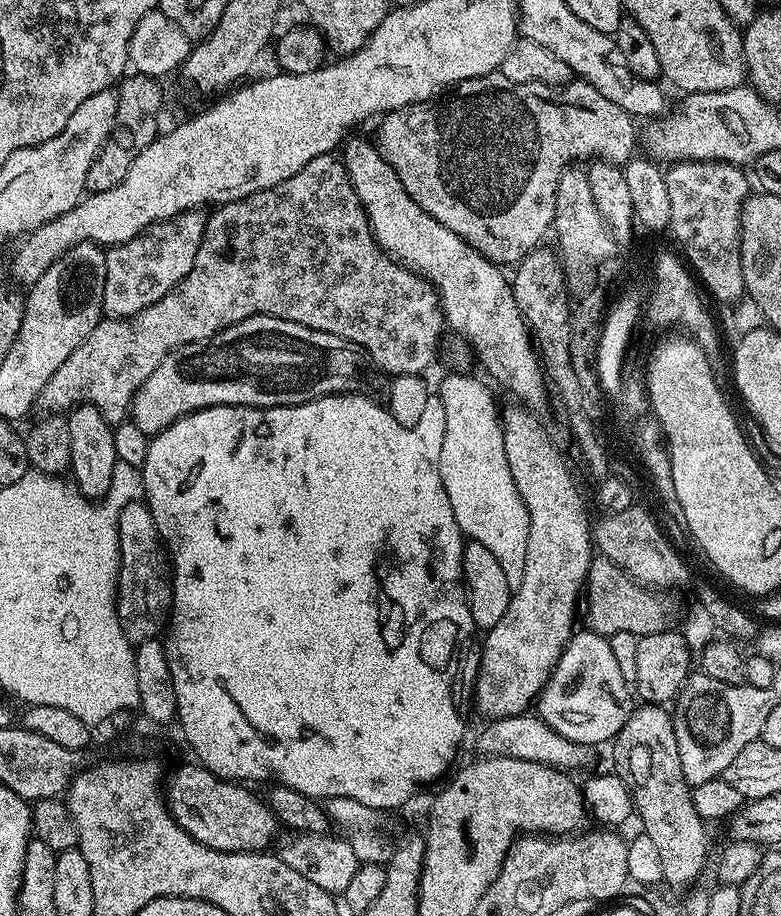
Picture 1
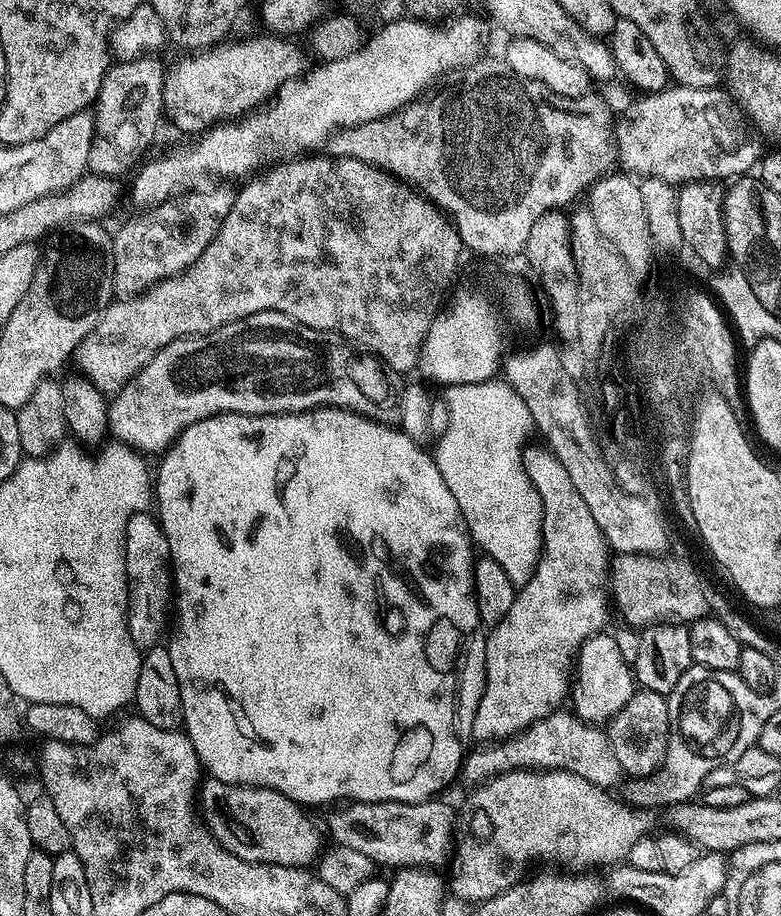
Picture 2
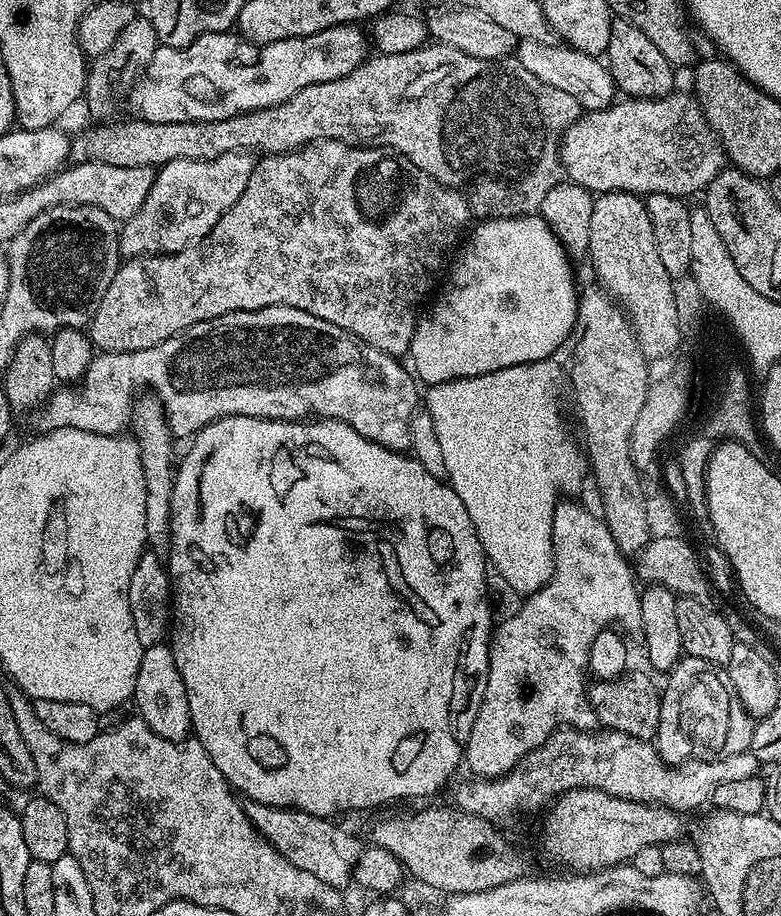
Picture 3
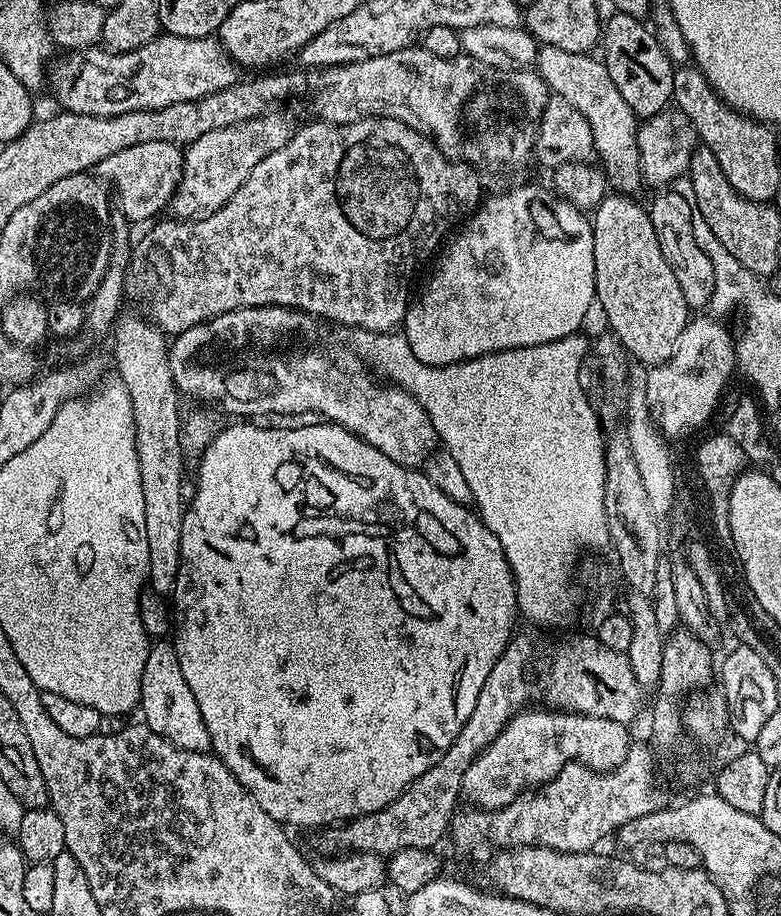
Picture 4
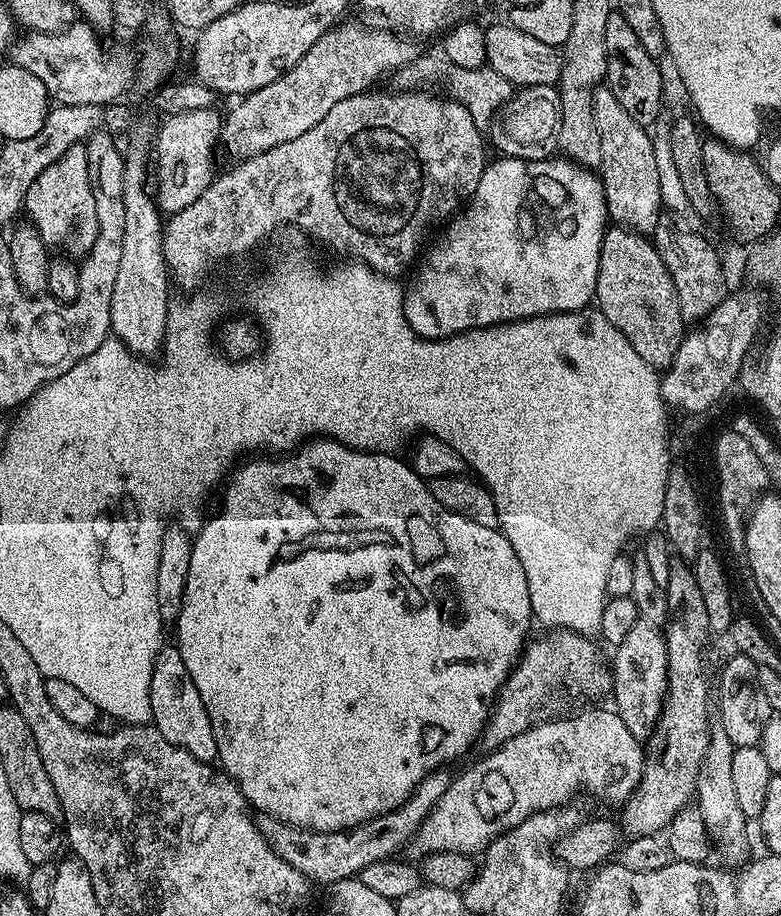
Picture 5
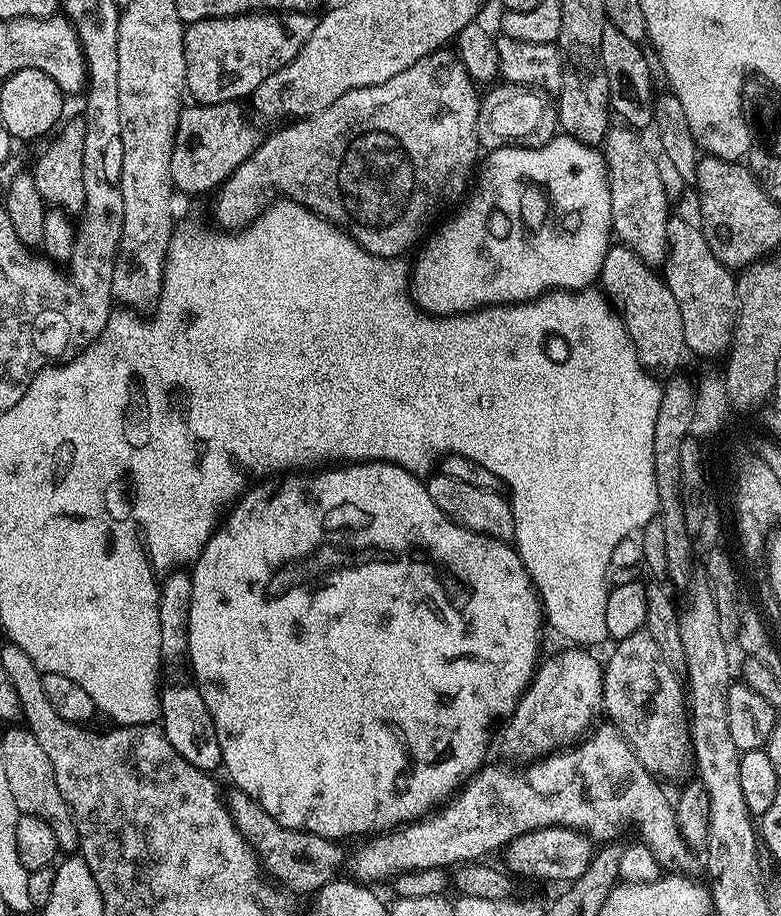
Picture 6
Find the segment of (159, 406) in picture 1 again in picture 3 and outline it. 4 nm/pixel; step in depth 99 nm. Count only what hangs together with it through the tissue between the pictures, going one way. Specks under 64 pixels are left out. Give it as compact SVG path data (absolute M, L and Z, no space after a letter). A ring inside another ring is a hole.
M275 304L272 308L231 312L198 322L160 344L139 348L137 352L93 355L84 377L75 386L57 387L46 403L35 409L35 431L43 434L56 428L77 428L103 436L123 433L132 418L132 388L145 384L148 387L145 389L151 390L164 407L168 429L176 438L195 437L206 425L227 416L297 422L313 416L341 420L354 426L362 438L370 438L370 442L378 442L383 448L407 453L412 446L410 418L417 412L422 396L419 391L416 393L418 384L413 373L400 364L403 363L397 357L362 342L354 334L342 330L342 326L334 326L334 322L322 322L322 318L306 314L306 310Z

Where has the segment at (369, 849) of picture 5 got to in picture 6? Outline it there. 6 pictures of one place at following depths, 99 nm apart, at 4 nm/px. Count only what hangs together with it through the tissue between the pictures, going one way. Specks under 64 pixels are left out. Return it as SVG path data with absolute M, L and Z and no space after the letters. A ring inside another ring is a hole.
M232 790L229 796L227 793L226 807L232 813L236 829L244 835L245 843L262 865L263 871L277 885L283 886L289 893L314 894L322 885L333 879L332 867L336 864L337 848L333 841L318 834L283 828L281 824L274 822L274 818L270 818L270 814L266 814L266 810L262 810L262 806L258 806L258 802L254 802L245 792L239 790Z

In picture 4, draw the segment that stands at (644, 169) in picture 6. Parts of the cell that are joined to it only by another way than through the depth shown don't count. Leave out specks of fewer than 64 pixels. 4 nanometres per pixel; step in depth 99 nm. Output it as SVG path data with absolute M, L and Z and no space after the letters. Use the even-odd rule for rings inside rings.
M543 46L537 51L534 68L555 95L566 98L566 102L570 102L570 106L574 106L574 110L578 110L586 122L590 122L592 147L598 160L600 156L599 163L609 185L617 193L636 194L642 188L636 137L638 117L634 110L630 110L626 98L622 98L618 86L614 86L614 78L610 78L603 59L596 57L595 60L594 57L587 52L570 54L570 50L558 50L558 46Z

